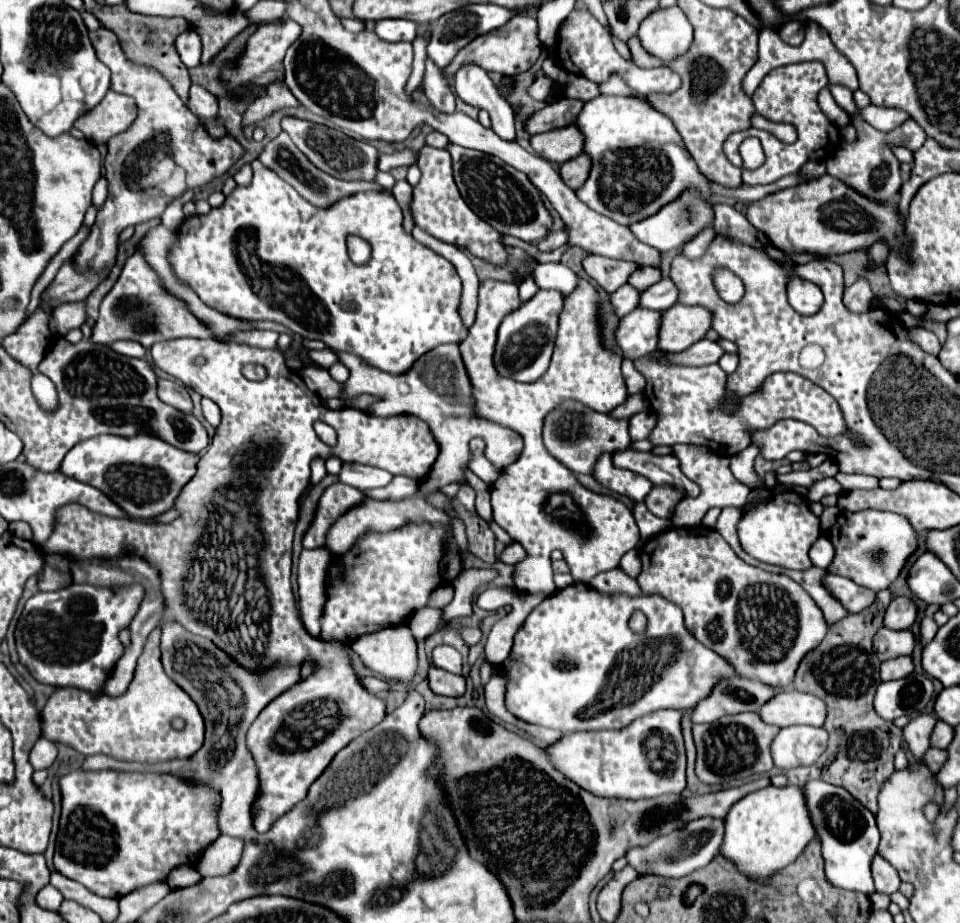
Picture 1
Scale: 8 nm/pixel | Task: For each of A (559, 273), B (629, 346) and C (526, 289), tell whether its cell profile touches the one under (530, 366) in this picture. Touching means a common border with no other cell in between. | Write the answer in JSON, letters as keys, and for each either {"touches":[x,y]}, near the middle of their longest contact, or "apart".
{"A":{"touches":[553,289]},"B":"apart","C":{"touches":[530,298]}}

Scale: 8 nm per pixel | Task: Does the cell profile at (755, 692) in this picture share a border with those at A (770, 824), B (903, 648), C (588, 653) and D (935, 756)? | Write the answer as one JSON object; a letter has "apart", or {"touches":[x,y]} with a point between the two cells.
{"A":"apart","B":"apart","C":{"touches":[711,689]},"D":"apart"}

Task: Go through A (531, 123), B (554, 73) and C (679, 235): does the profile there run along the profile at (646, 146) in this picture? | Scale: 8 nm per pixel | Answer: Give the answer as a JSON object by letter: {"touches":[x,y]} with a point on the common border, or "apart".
{"A":{"touches":[579,112]},"B":{"touches":[592,98]},"C":{"touches":[673,201]}}

